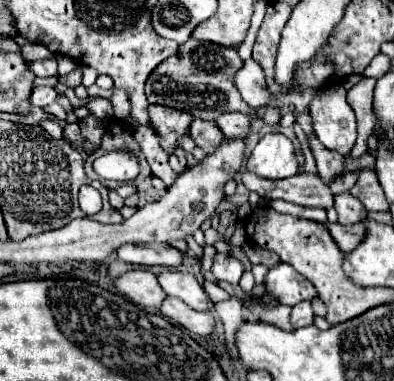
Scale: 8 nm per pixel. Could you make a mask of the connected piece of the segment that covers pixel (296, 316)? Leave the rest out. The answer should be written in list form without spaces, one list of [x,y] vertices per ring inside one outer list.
[[[298,302],[296,306],[292,306],[290,324],[292,324],[294,328],[302,328],[302,326],[312,324],[312,318],[314,318],[314,312],[312,312],[310,302]]]

